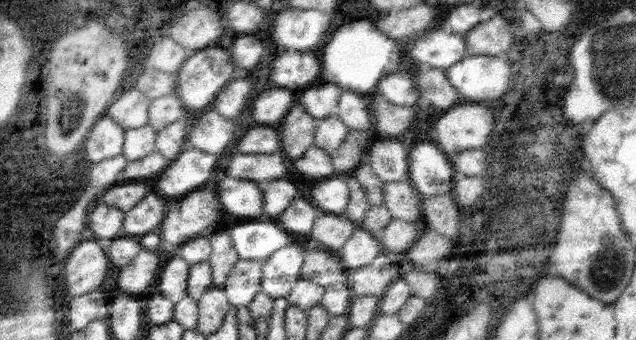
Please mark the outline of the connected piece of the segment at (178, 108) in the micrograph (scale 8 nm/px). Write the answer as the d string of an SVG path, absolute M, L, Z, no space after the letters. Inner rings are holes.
M175 94L153 99L148 107L148 125L151 125L155 132L160 131L170 123L189 117L187 111L184 103Z

